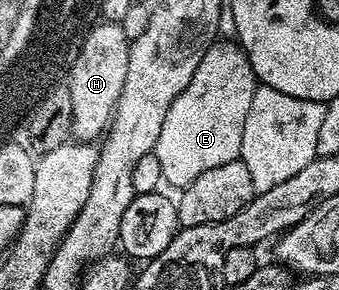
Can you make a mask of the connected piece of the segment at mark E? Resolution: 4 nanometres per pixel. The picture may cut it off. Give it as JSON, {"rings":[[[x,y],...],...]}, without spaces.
{"rings":[[[233,41],[221,42],[214,42],[207,49],[187,89],[167,109],[167,121],[163,121],[155,148],[162,172],[178,171],[185,181],[207,169],[215,169],[215,165],[235,163],[241,158],[243,123],[259,80],[240,46]]]}

